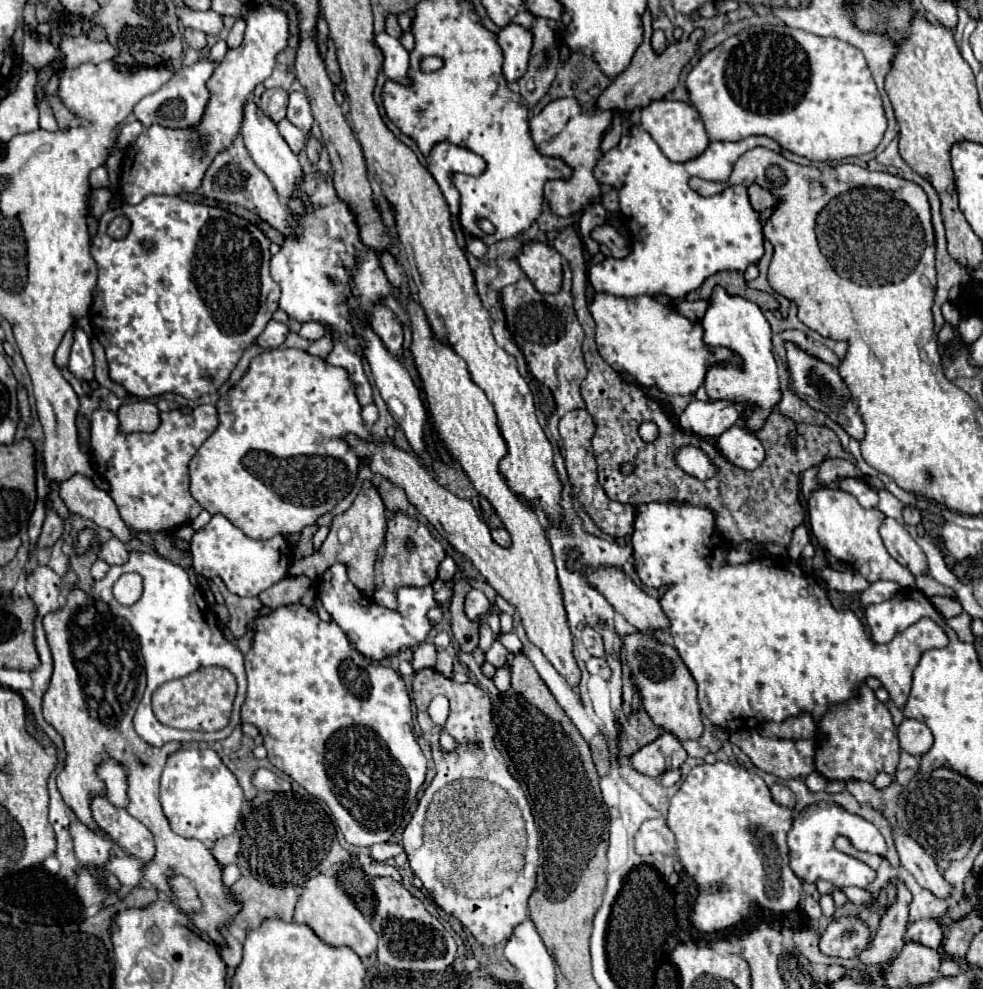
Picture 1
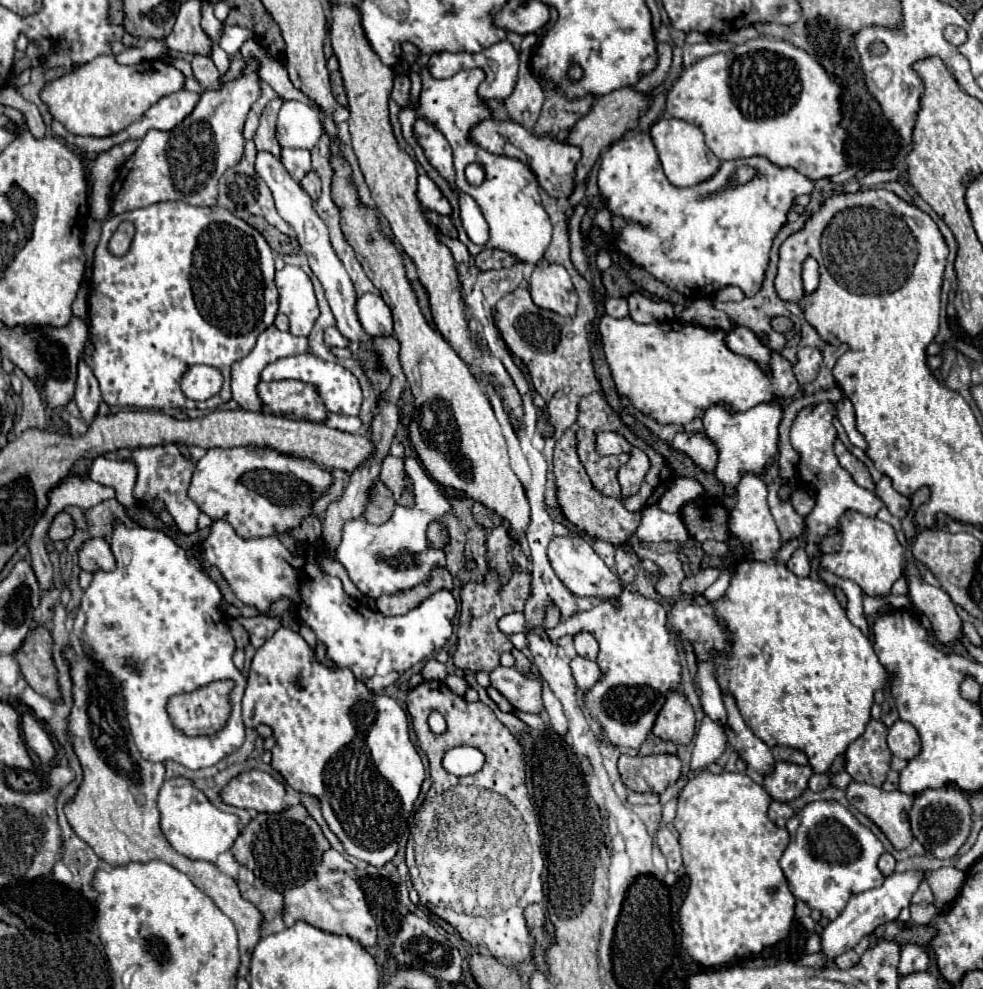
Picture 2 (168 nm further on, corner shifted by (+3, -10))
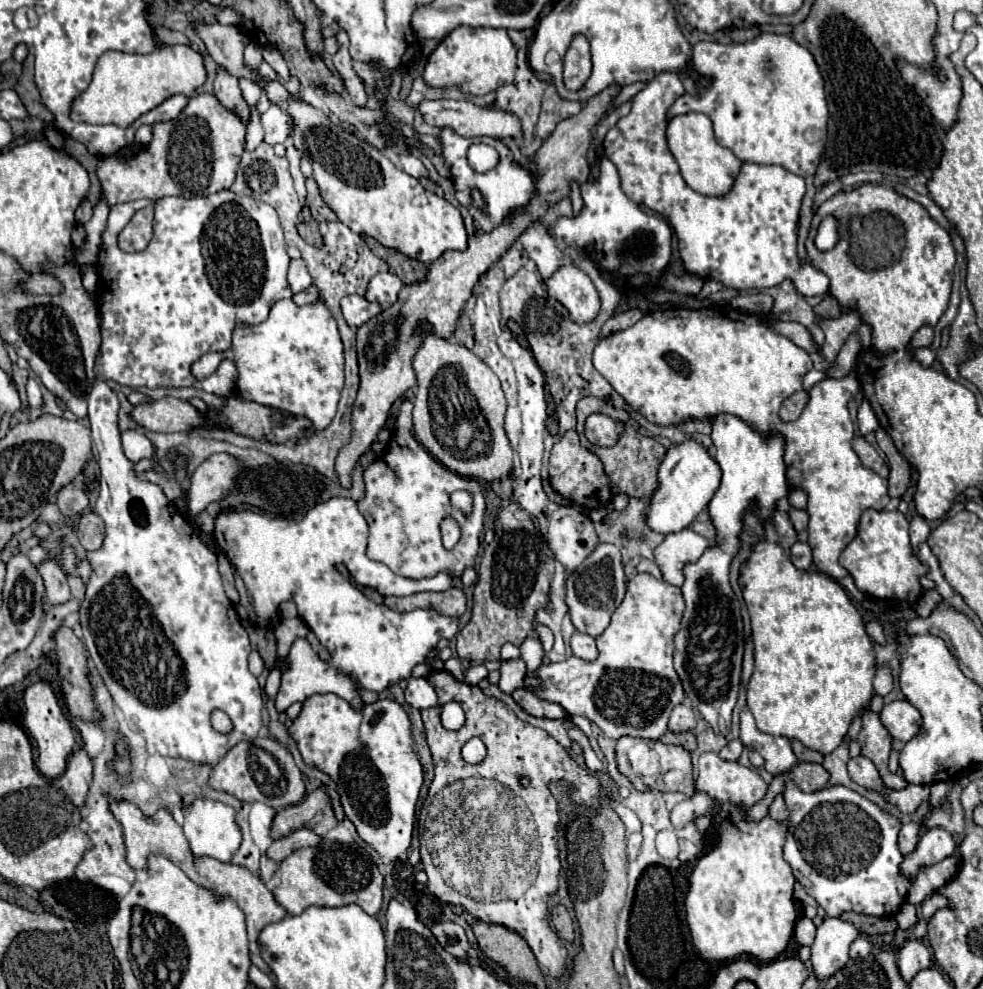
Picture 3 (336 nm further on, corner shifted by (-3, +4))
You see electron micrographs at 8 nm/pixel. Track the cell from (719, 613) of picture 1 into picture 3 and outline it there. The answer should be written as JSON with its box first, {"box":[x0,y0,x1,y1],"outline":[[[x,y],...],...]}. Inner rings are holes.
{"box":[740,513,876,755],"outline":[[[752,513],[746,517],[746,529],[754,531],[756,535],[762,537],[762,541],[756,545],[756,549],[752,551],[752,555],[748,557],[748,561],[744,563],[744,567],[740,571],[740,587],[742,587],[744,601],[748,605],[748,613],[750,613],[750,619],[752,619],[752,633],[754,633],[752,635],[754,637],[754,673],[750,677],[750,683],[748,683],[748,709],[752,711],[752,715],[756,719],[756,725],[758,725],[758,729],[762,733],[782,735],[782,737],[788,737],[788,739],[798,739],[806,747],[828,755],[828,753],[832,753],[842,743],[844,735],[848,733],[848,727],[850,727],[852,719],[864,707],[868,707],[868,703],[872,699],[872,679],[874,679],[874,673],[876,673],[876,657],[874,657],[872,641],[866,635],[866,629],[864,629],[864,623],[862,623],[862,615],[850,603],[850,599],[846,597],[846,593],[842,591],[842,587],[836,581],[832,581],[830,577],[818,573],[818,571],[800,571],[800,569],[796,569],[790,563],[790,557],[788,557],[788,553],[784,551],[784,547],[780,543],[764,539],[766,527],[760,525],[760,521]]]}

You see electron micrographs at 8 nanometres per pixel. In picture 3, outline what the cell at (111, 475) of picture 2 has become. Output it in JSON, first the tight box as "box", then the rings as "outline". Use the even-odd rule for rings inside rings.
{"box":[122,429,152,463],"outline":[[[126,429],[122,433],[122,445],[124,445],[124,453],[128,453],[130,461],[138,463],[144,457],[152,457],[152,443],[142,431]]]}

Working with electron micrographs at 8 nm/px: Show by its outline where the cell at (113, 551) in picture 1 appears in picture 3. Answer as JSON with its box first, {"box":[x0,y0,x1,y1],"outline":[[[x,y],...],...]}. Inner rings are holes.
{"box":[78,511,104,551],"outline":[[[84,511],[80,517],[78,533],[80,533],[80,543],[84,545],[86,551],[100,549],[104,541],[104,521],[96,513]]]}

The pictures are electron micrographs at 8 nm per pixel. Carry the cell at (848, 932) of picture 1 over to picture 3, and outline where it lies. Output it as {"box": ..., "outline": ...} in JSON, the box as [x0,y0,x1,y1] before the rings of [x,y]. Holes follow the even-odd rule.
{"box":[850,935,872,959],"outline":[[[860,935],[850,945],[850,959],[866,959],[870,953],[872,953],[872,945],[870,945],[870,941],[864,935]]]}

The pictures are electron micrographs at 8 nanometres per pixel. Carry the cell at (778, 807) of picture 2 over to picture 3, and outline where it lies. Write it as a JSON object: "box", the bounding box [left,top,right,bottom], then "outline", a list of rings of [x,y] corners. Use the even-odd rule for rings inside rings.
{"box":[770,795,788,823],"outline":[[[778,795],[778,797],[774,799],[774,803],[770,805],[770,817],[772,817],[774,821],[778,821],[778,823],[784,823],[784,821],[788,819],[788,809],[786,809],[786,805],[784,805],[784,797],[782,797],[782,795]]]}

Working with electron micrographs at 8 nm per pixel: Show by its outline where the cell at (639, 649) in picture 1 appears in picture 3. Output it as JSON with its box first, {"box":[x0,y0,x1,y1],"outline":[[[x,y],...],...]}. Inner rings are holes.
{"box":[668,705,696,733],"outline":[[[678,705],[672,715],[668,729],[672,733],[682,733],[682,731],[692,731],[696,727],[696,713],[688,705]]]}

